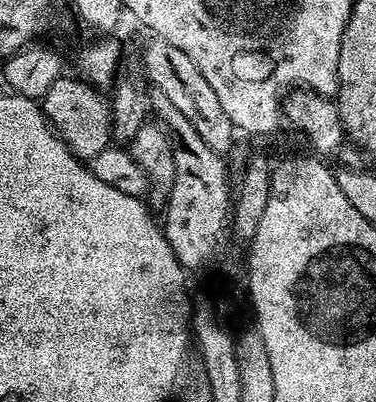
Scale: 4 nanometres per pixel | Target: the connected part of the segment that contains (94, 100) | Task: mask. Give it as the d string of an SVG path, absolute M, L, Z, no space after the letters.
M63 75L48 87L48 91L40 98L42 114L49 121L54 132L58 134L64 144L73 151L79 159L89 159L100 155L112 143L110 131L111 102L101 97L95 86L86 84L85 80L77 76Z

